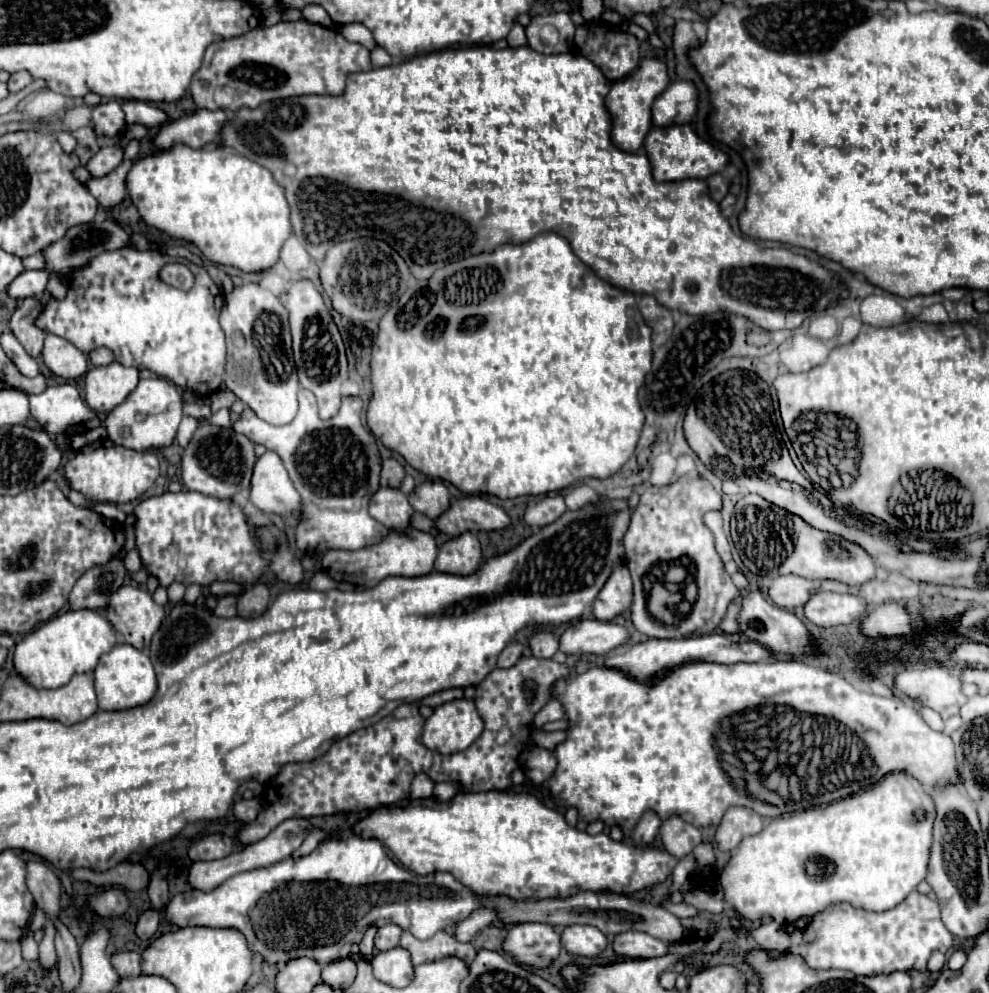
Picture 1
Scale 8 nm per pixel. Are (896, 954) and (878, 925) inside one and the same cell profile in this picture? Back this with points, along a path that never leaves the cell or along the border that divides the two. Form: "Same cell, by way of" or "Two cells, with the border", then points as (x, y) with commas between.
Same cell, by way of (881, 942)

